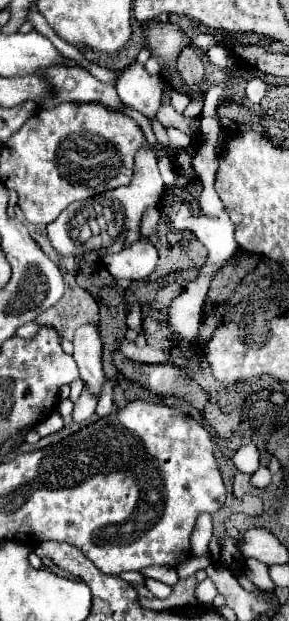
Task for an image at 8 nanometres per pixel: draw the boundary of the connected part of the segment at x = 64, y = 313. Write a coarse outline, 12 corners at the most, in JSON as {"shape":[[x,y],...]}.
{"shape":[[37,242],[59,264],[67,288],[35,318],[71,340],[79,326],[99,324],[99,306],[75,282],[75,260]]}

